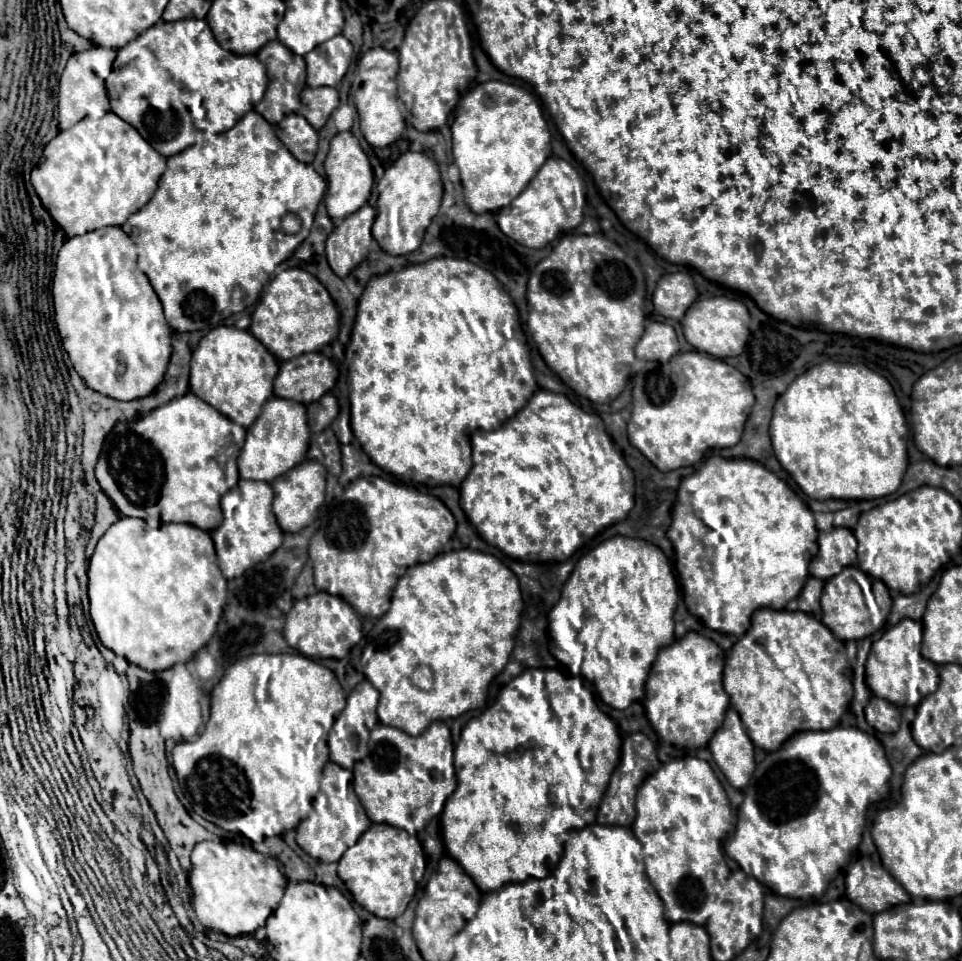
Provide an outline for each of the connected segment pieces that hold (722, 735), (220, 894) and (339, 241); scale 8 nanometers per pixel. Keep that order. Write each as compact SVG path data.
M735 709L727 711L723 725L709 741L709 749L727 781L737 789L743 789L755 769L755 745L747 737Z
M225 841L197 843L191 853L189 885L193 891L193 909L197 919L229 937L251 935L263 927L271 911L279 905L287 879L273 859L257 853L252 846Z
M365 205L333 229L325 243L325 255L335 275L347 277L365 259L374 241L371 232L374 221L375 209Z

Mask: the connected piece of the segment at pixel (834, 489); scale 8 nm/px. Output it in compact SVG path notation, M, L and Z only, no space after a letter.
M823 361L799 375L773 407L771 443L781 467L795 479L805 495L827 499L879 499L897 491L907 469L909 427L891 383L863 363Z

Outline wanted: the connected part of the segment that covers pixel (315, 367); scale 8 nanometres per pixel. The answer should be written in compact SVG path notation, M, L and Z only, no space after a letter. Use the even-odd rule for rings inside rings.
M307 353L283 361L275 377L275 395L303 405L317 401L335 385L335 365L321 353Z

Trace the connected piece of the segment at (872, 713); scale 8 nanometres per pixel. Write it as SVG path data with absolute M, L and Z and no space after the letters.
M871 697L869 705L865 707L865 717L867 723L879 733L895 733L901 723L899 709L893 703L887 703L879 697Z

